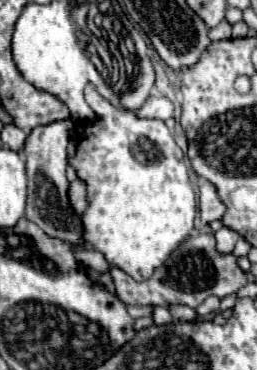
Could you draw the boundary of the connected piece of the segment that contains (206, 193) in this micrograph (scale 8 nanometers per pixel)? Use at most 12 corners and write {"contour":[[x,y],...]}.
{"contour":[[211,183],[199,187],[201,223],[209,225],[225,213]]}

